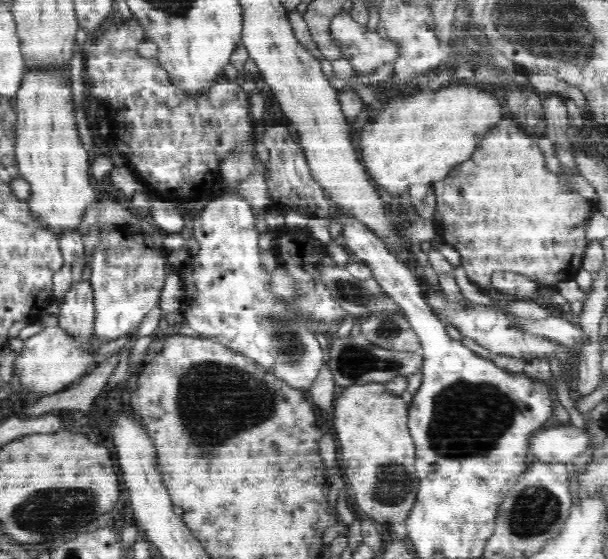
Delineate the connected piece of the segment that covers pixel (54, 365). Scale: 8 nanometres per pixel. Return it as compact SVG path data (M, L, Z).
M58 327L43 329L24 342L24 350L18 354L16 360L16 374L20 376L22 384L26 386L24 396L28 394L54 395L58 390L74 384L87 375L95 367L100 357L90 357L80 345L72 340L64 330Z

